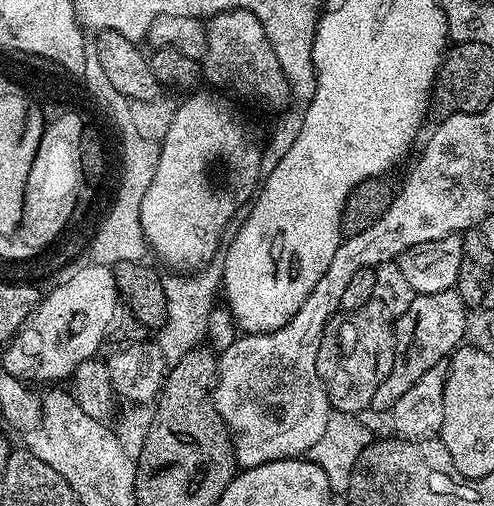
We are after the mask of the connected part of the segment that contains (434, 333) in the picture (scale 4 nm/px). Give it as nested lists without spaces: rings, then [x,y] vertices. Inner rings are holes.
[[[455,289],[417,295],[414,303],[410,303],[410,308],[402,316],[395,318],[394,367],[390,367],[390,375],[386,375],[386,379],[382,379],[382,383],[378,383],[378,391],[374,391],[374,399],[371,403],[373,410],[391,410],[392,405],[398,403],[398,399],[402,399],[402,395],[406,395],[406,391],[410,391],[410,387],[414,387],[414,383],[418,383],[418,379],[422,379],[422,375],[426,375],[426,371],[430,371],[430,367],[439,365],[445,359],[451,358],[452,354],[460,348],[465,340],[464,332],[468,329],[467,312],[469,313],[469,310],[466,308],[463,299],[456,294]]]

